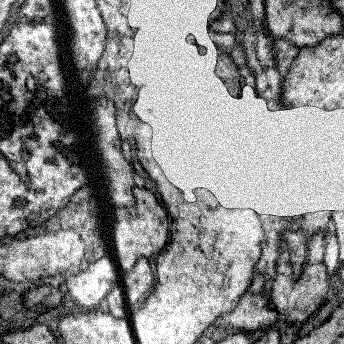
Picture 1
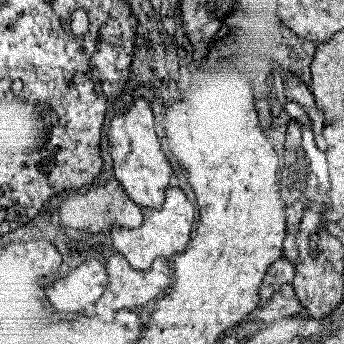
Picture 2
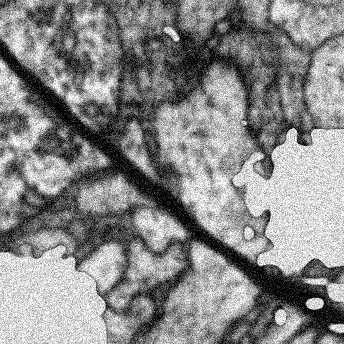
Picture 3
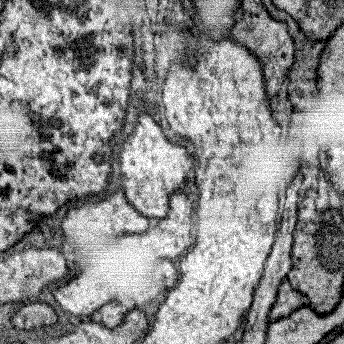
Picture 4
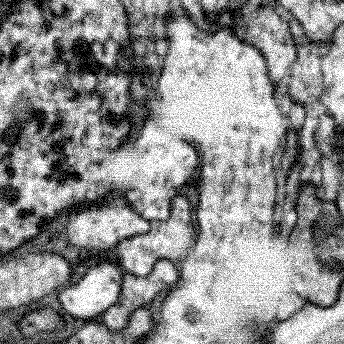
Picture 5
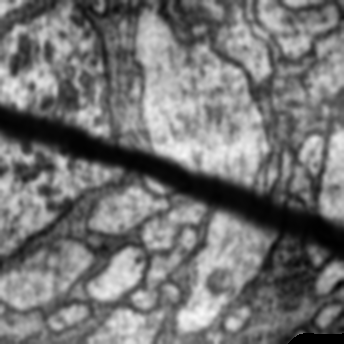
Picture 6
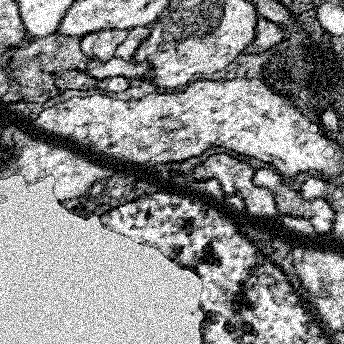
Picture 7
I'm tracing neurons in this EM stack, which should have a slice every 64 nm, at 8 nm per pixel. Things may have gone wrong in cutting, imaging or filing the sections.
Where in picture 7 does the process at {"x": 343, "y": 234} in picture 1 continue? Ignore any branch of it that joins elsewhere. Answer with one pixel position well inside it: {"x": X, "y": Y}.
{"x": 141, "y": 0}

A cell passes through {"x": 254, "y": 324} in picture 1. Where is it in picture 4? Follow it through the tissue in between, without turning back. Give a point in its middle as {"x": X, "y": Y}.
{"x": 289, "y": 301}

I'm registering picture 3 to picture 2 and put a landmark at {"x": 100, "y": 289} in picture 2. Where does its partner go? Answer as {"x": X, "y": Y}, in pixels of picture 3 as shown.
{"x": 113, "y": 272}

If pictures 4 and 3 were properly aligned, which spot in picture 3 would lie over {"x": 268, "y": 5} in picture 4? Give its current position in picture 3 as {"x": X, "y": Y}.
{"x": 262, "y": 13}

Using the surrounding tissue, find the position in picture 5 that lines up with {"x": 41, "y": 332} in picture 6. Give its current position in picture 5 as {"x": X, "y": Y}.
{"x": 18, "y": 336}

